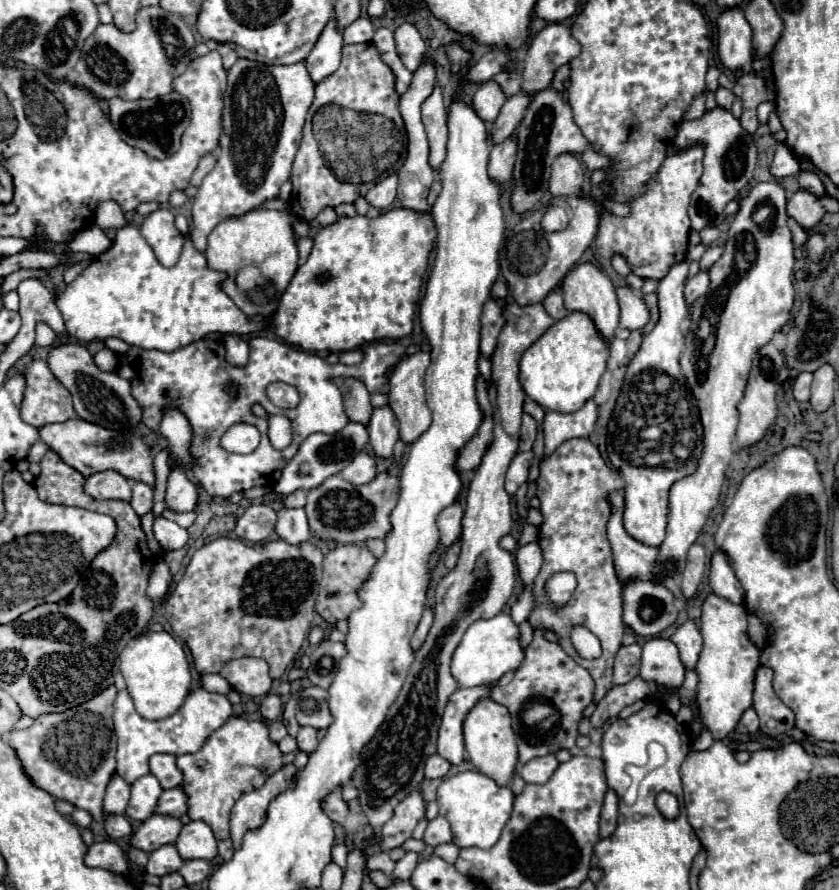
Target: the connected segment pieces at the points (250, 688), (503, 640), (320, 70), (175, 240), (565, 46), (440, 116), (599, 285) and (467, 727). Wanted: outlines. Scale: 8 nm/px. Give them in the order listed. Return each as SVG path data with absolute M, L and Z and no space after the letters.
M256 657L232 659L222 667L220 675L230 683L232 689L250 697L266 695L272 687L272 679L268 675L268 663Z
M500 613L492 619L476 621L466 631L466 635L462 637L462 641L452 657L452 675L460 687L486 685L486 683L498 681L504 673L518 669L522 659L524 659L524 653L518 643L518 627L510 619L510 615Z
M330 21L304 61L308 75L314 83L320 83L322 79L330 77L338 69L340 51L342 51L342 33L338 31L336 23Z
M156 209L144 219L140 233L164 267L172 267L178 261L184 245L184 235L174 227L174 211Z
M560 23L544 27L528 47L522 73L522 91L534 97L538 91L546 89L552 83L554 73L562 65L568 65L578 53L580 43L572 37L570 27Z
M436 83L434 91L422 103L422 123L426 127L426 135L430 141L430 163L434 169L446 159L446 141L448 141L448 125L446 125L446 107L442 101L442 89Z
M580 263L580 265L576 265L566 275L566 279L562 281L562 295L564 295L566 309L568 311L582 311L582 313L586 313L594 321L596 329L606 339L606 343L614 337L616 327L618 327L618 301L616 301L614 285L610 283L608 275L602 269L598 269L592 263Z
M488 697L480 699L480 703L468 713L468 719L464 719L464 741L466 741L466 751L472 765L480 773L492 777L500 787L506 787L518 763L518 747L510 725L508 709L500 703L494 703Z

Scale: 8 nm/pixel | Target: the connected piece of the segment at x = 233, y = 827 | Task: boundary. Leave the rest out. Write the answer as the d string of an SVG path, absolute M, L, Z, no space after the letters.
M286 765L278 773L270 775L262 787L252 789L250 793L244 793L236 801L230 815L230 837L236 849L240 847L246 831L256 829L260 827L260 823L264 823L264 815L266 815L270 799L274 799L280 791L284 791L294 771L296 771L294 765Z

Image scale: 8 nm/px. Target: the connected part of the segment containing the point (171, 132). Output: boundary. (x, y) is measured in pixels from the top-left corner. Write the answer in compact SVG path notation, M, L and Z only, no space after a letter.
M176 91L160 99L124 101L120 97L114 97L104 103L104 111L110 117L114 129L120 133L120 139L136 149L142 149L152 159L166 159L174 155L180 149L182 133L190 125L190 103Z

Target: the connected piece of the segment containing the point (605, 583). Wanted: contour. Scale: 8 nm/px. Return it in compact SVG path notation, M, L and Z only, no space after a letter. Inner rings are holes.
M570 439L566 443L562 443L550 457L540 461L540 477L536 481L536 495L540 499L540 511L544 517L544 523L540 527L540 547L544 553L544 563L542 569L532 585L532 593L534 593L534 609L528 615L528 623L534 629L550 629L558 635L558 645L582 667L588 669L588 673L594 679L594 703L598 703L606 691L612 687L612 663L614 663L614 655L618 653L620 645L622 645L622 635L624 635L624 623L622 623L622 587L624 583L618 579L616 569L614 569L614 561L612 561L612 549L606 537L606 523L610 519L610 503L606 501L606 495L610 491L616 489L624 489L624 479L620 477L618 471L606 467L604 459L600 457L596 445L592 445L588 439ZM560 571L570 571L576 575L578 579L578 587L572 595L572 599L568 601L568 605L562 611L556 611L550 601L546 601L546 593L544 593L544 583L548 581L548 577L552 577L554 573ZM572 625L584 625L586 629L590 629L602 643L602 655L594 661L586 661L582 659L570 641L570 627Z

